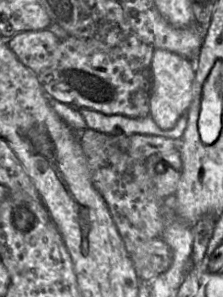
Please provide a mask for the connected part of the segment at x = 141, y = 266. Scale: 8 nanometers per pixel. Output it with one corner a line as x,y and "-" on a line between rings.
163,238
145,242
132,255
132,263
139,280
152,281
168,270
172,262
172,250

